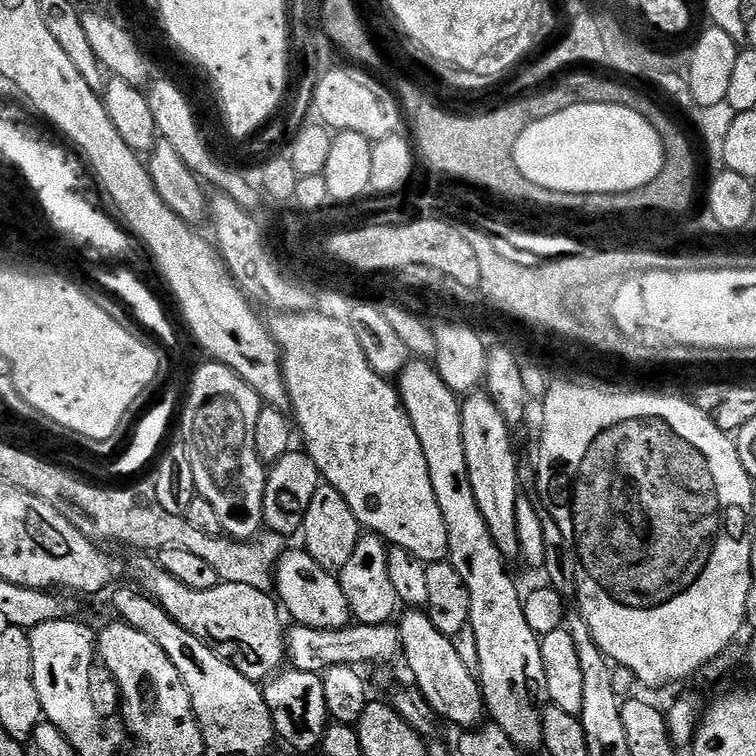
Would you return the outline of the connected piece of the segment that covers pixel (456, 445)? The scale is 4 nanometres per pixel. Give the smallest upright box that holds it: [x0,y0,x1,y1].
[398,359,544,753]

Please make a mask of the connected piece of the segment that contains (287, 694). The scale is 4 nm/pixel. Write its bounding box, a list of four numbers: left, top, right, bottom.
[263,670,330,752]

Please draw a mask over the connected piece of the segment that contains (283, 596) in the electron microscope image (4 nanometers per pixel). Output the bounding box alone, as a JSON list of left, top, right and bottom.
[274,550,353,628]

